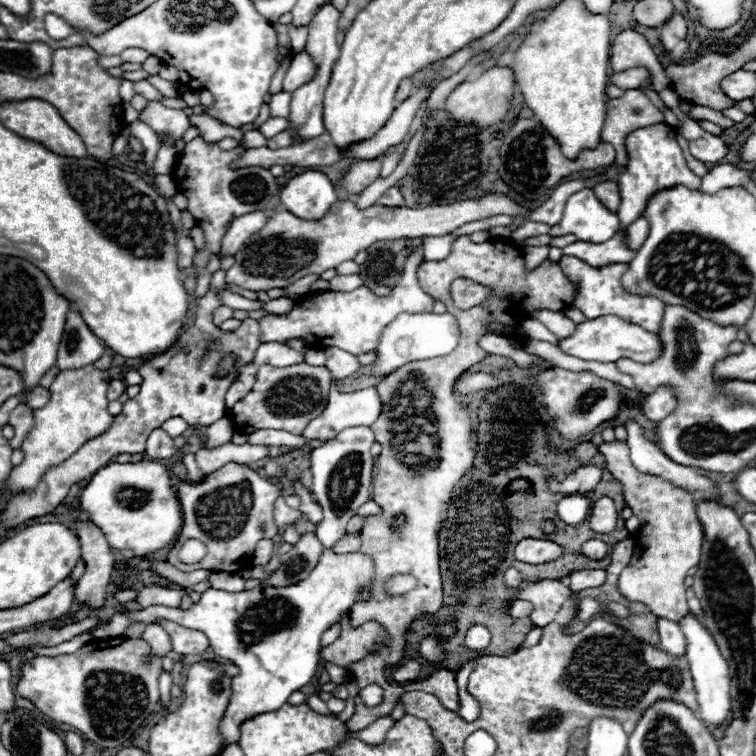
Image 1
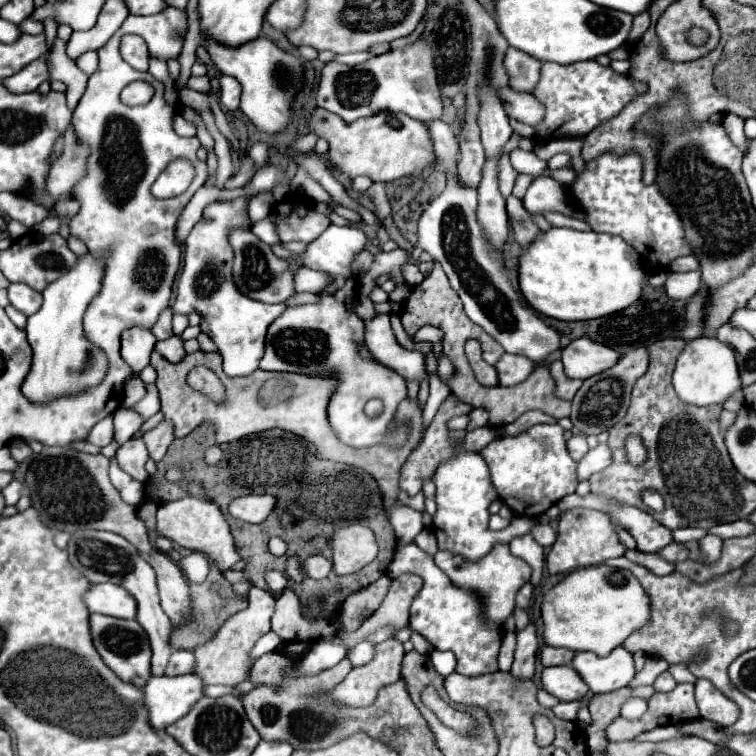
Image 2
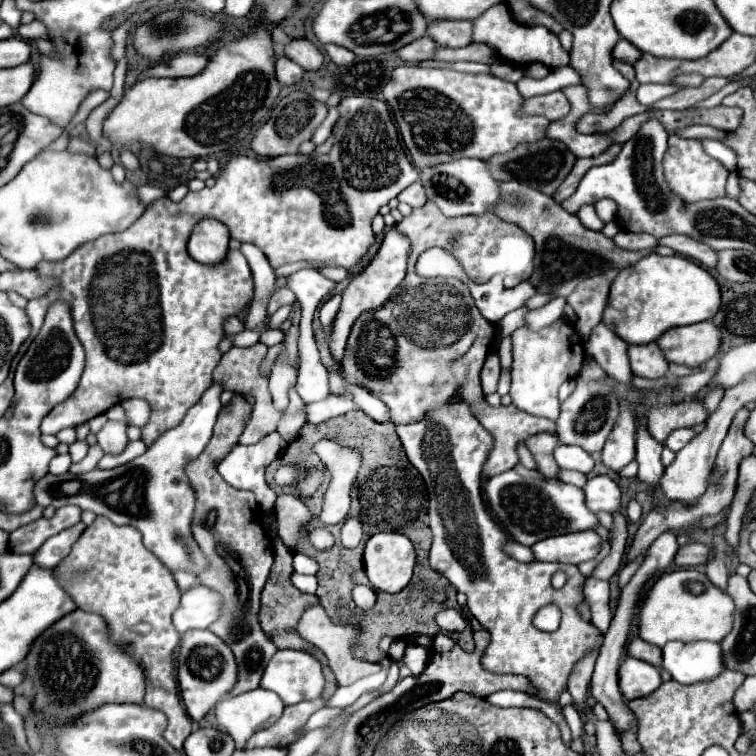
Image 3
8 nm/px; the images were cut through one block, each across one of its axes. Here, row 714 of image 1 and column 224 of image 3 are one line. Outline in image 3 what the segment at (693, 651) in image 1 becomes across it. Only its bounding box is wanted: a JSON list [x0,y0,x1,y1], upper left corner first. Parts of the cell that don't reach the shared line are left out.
[216,688,284,750]

